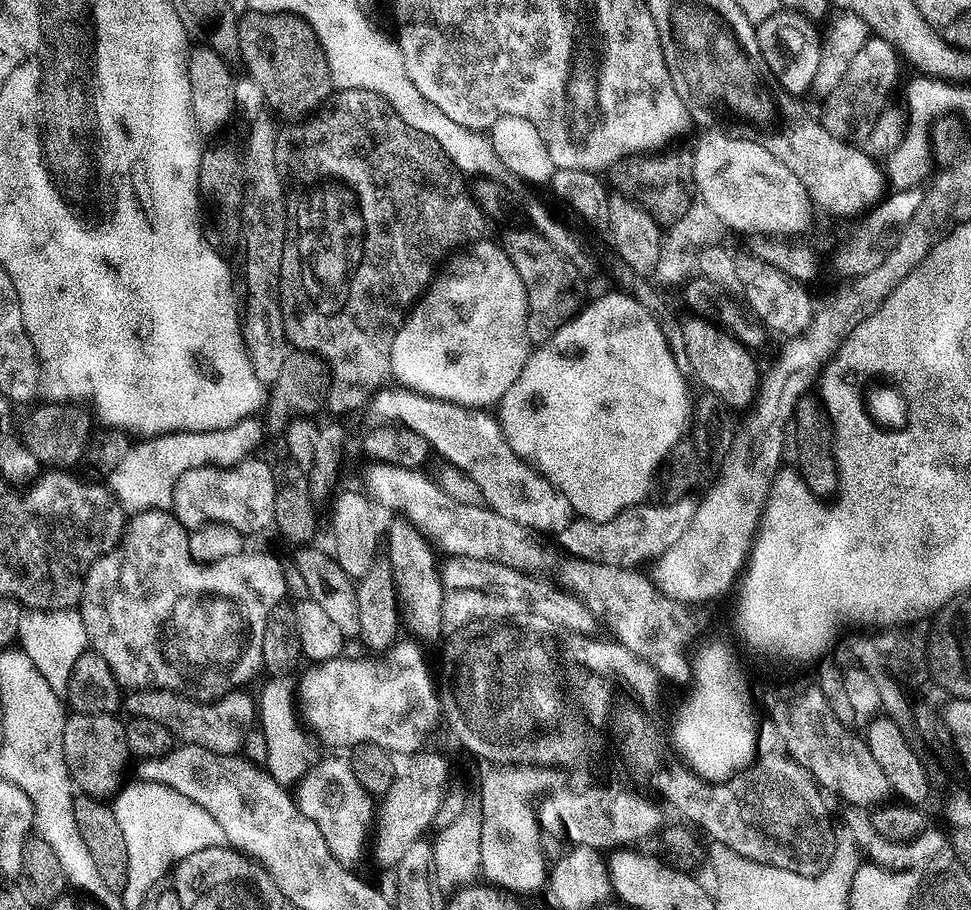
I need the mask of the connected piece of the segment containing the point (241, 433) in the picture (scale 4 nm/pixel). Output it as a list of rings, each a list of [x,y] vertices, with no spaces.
[[[249,418],[226,430],[167,432],[164,436],[141,439],[133,448],[119,453],[117,465],[107,477],[107,487],[129,513],[148,512],[151,508],[171,509],[174,486],[186,470],[239,464],[251,453],[248,452],[251,448],[259,446],[265,425],[258,421]]]

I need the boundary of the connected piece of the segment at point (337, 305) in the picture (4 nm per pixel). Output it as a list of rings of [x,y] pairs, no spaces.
[[[342,88],[333,91],[315,112],[289,123],[287,127],[288,129],[285,132],[283,129],[282,132],[282,175],[288,205],[288,238],[282,254],[280,305],[284,333],[293,349],[298,348],[296,350],[304,354],[316,354],[319,344],[328,344],[330,336],[336,340],[338,330],[342,330],[342,326],[346,324],[354,326],[354,320],[362,324],[376,324],[382,320],[386,322],[396,320],[398,316],[407,316],[412,305],[424,295],[425,288],[432,283],[445,258],[451,257],[465,246],[477,244],[489,235],[490,220],[477,203],[473,189],[467,184],[469,181],[465,173],[453,166],[446,150],[442,150],[442,146],[438,146],[438,142],[434,142],[430,134],[422,134],[422,130],[406,126],[406,122],[398,118],[398,110],[394,110],[394,106],[386,102],[386,98],[370,90]]]

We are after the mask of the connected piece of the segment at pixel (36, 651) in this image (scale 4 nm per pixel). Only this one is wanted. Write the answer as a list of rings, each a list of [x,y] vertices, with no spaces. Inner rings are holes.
[[[33,608],[25,610],[22,622],[18,622],[18,644],[25,654],[34,662],[38,674],[50,682],[50,690],[57,694],[68,691],[70,670],[83,652],[89,651],[90,645],[86,626],[76,608]]]

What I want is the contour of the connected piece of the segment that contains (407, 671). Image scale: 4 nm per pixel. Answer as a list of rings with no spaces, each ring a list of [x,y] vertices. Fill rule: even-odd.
[[[412,648],[408,652],[408,664],[387,664],[384,660],[344,660],[345,658],[337,658],[335,660],[322,660],[311,665],[312,668],[304,677],[301,678],[300,684],[298,680],[298,712],[302,717],[303,723],[308,723],[307,731],[317,736],[322,743],[328,748],[348,748],[355,749],[362,744],[377,744],[383,748],[387,748],[391,753],[398,752],[418,752],[425,747],[424,739],[432,732],[432,727],[436,724],[436,719],[442,716],[442,700],[438,695],[436,697],[436,688],[432,685],[432,678],[428,674],[428,668],[424,665],[424,656],[418,649]]]

